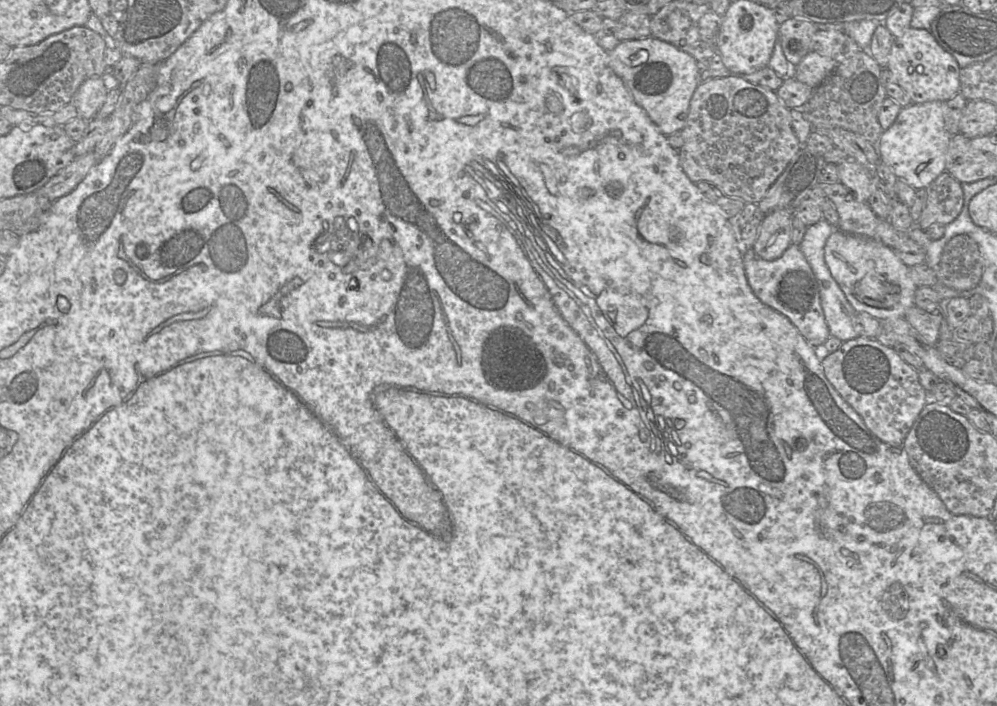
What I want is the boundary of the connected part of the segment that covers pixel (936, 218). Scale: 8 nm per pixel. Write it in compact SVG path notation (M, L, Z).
M946 171L926 189L926 204L914 226L926 231L934 224L947 225L960 214L964 205L962 184Z

